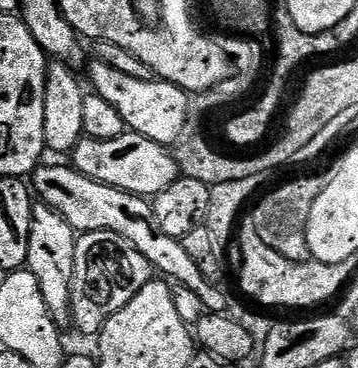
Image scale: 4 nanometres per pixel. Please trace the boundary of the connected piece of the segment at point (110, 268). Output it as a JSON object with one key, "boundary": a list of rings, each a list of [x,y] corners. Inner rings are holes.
{"boundary":[[[113,232],[79,234],[71,281],[71,321],[74,329],[83,334],[98,335],[104,324],[121,312],[121,308],[125,308],[125,304],[129,304],[129,300],[133,300],[133,296],[137,296],[137,292],[141,292],[152,278],[151,261],[141,256],[129,240]]]}

